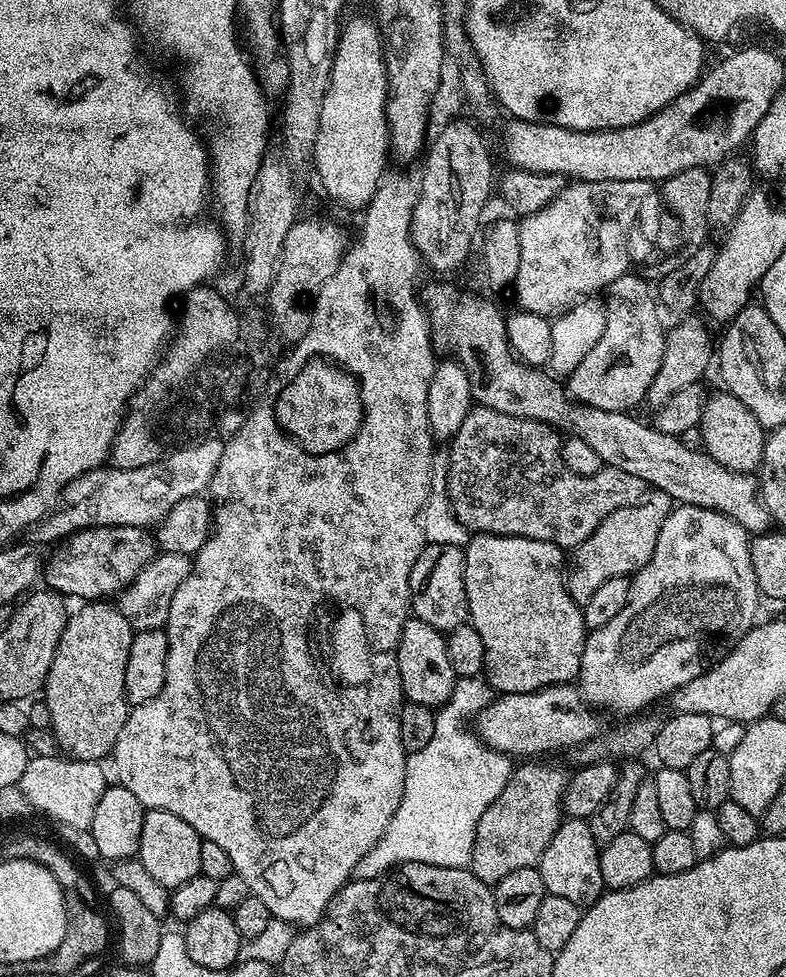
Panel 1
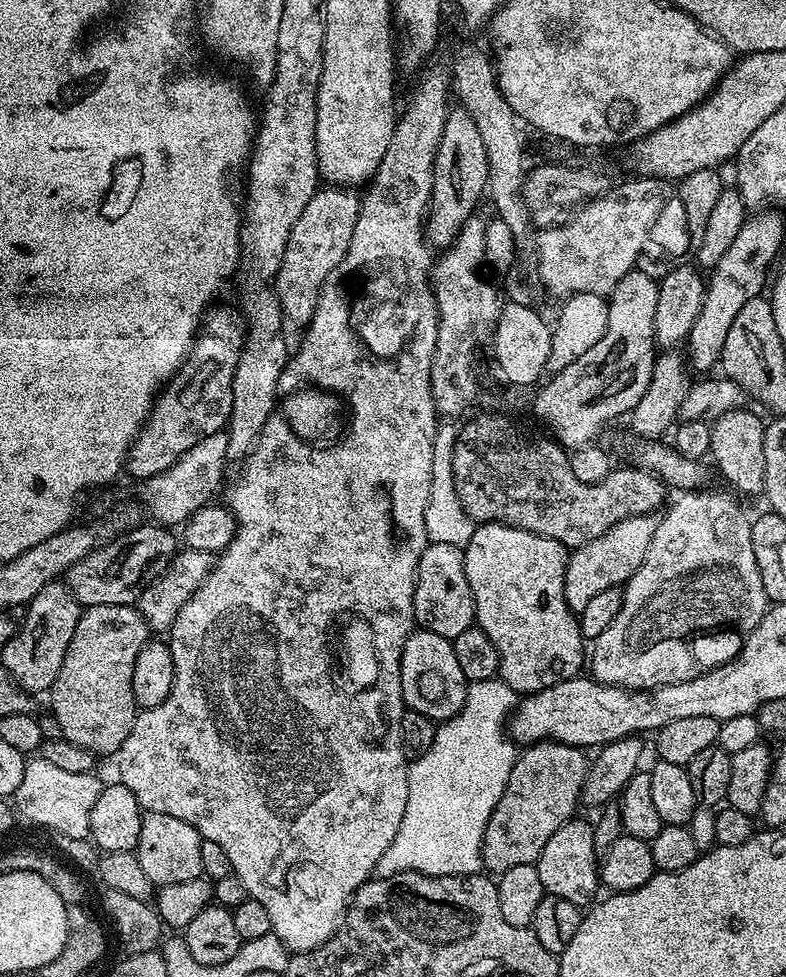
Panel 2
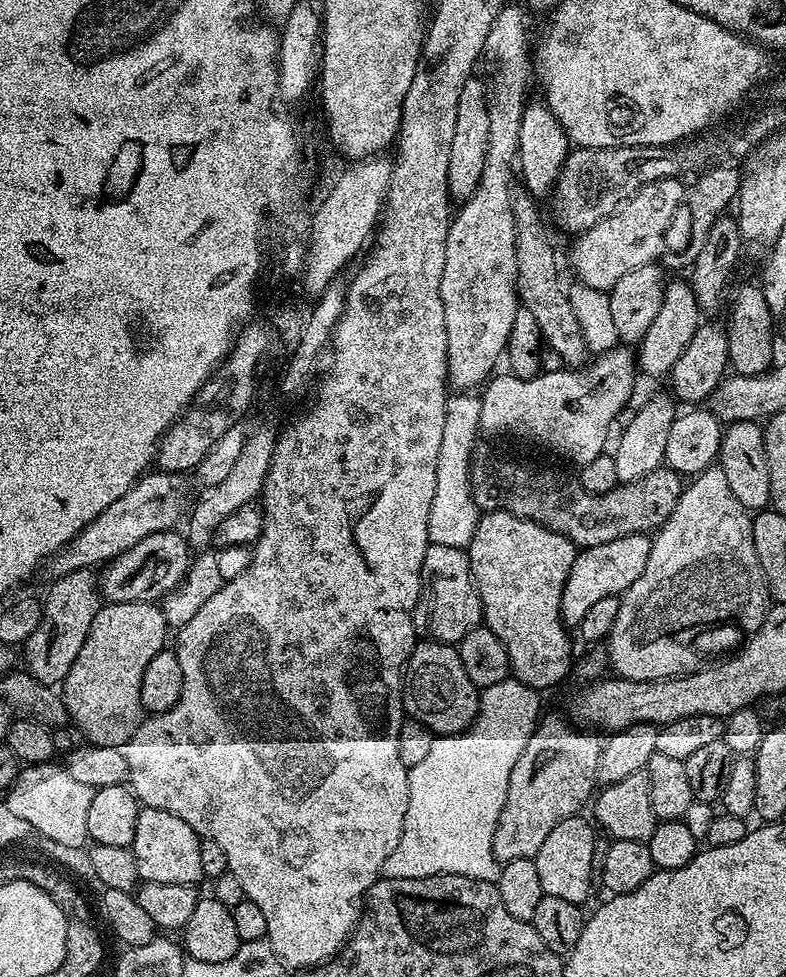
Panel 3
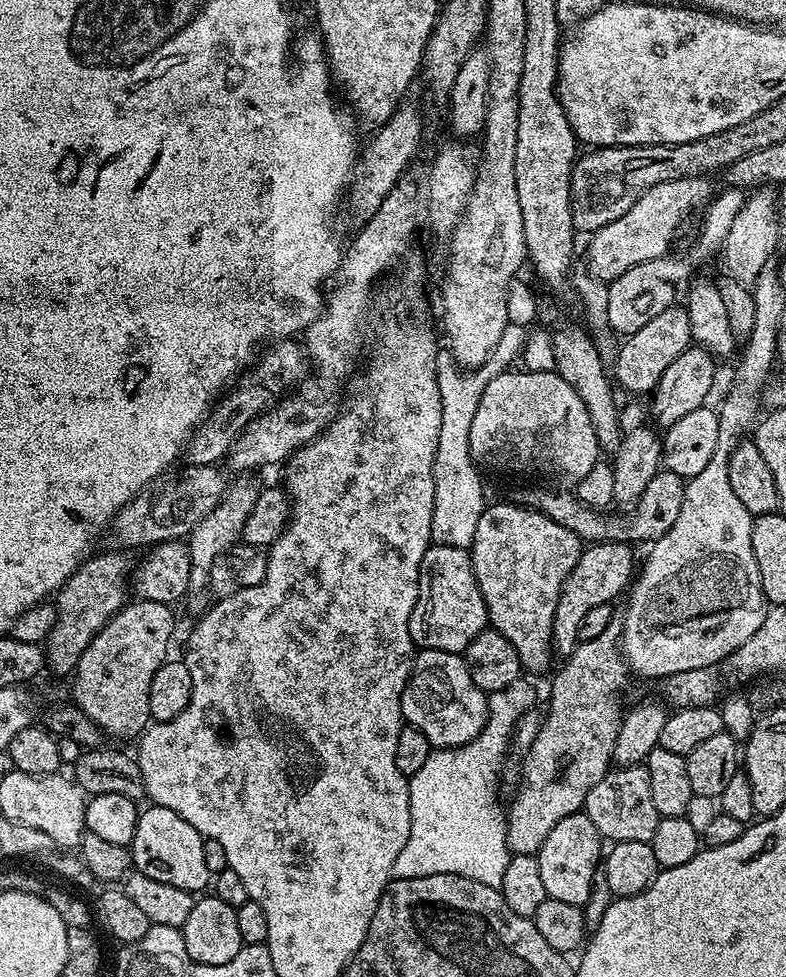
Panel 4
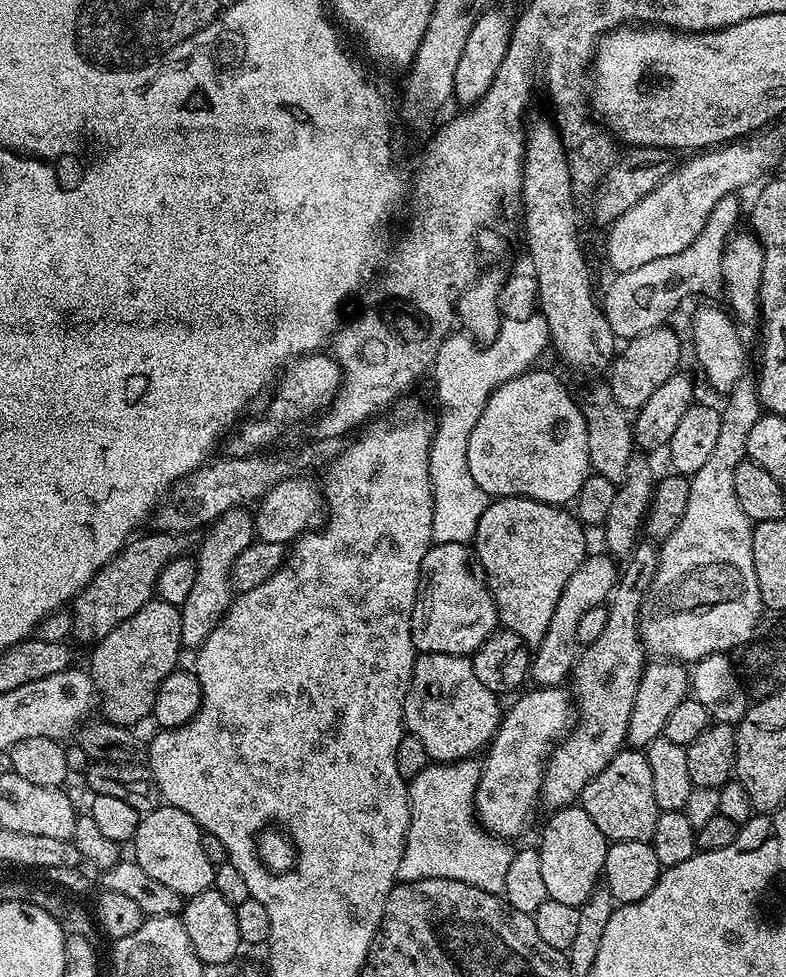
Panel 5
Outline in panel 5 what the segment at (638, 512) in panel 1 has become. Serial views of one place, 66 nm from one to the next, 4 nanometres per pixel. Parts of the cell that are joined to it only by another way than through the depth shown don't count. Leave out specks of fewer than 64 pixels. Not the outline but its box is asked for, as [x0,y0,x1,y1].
[530,555,618,688]

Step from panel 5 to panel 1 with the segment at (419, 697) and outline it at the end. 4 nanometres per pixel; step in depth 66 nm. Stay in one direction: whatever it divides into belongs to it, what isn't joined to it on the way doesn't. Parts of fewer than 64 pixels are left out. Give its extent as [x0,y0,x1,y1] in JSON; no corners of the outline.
[396,618,458,710]

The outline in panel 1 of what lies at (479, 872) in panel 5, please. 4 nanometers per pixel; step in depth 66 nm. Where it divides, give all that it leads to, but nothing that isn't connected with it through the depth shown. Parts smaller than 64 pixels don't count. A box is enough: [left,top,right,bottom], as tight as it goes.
[355,675,514,879]

